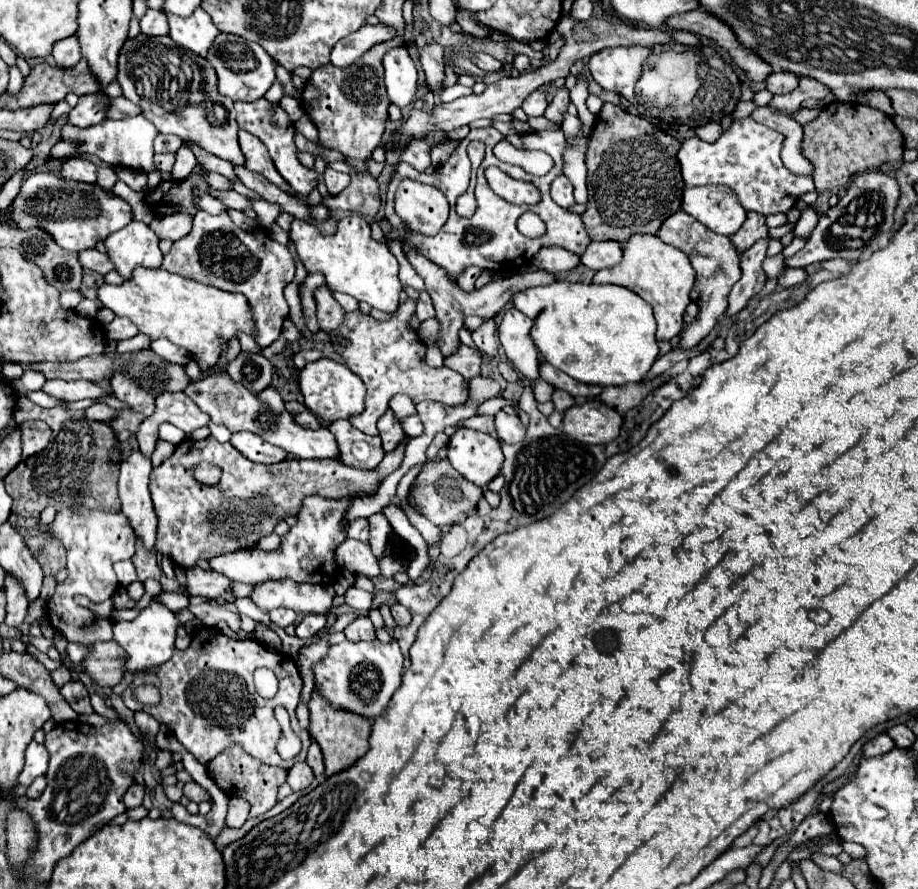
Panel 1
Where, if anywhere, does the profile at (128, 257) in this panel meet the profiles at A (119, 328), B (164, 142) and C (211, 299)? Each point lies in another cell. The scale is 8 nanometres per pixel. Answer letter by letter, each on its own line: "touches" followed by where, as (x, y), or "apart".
A: apart
B: apart
C: touches (142, 266)

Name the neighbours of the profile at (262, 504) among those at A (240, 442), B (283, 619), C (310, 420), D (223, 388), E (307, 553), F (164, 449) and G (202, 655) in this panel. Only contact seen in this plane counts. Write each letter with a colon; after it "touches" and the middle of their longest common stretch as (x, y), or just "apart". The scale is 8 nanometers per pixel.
A: touches (249, 459)
B: apart
C: apart
D: touches (316, 458)
E: touches (322, 497)
F: touches (166, 458)
G: apart

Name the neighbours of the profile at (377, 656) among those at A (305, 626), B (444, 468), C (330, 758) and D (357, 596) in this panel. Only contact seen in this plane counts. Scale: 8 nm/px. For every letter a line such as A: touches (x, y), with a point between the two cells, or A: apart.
A: apart
B: apart
C: touches (340, 706)
D: apart

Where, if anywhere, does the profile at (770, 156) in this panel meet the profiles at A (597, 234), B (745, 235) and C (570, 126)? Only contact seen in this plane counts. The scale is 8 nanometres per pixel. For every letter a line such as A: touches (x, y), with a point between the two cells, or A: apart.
A: touches (679, 165)
B: touches (757, 212)
C: apart

